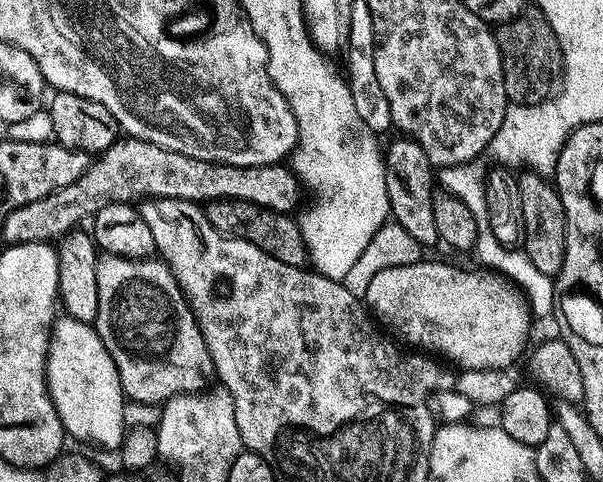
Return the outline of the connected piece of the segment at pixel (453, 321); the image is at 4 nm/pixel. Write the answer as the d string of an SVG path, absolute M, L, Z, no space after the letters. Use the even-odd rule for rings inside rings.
M429 258L416 264L394 265L370 281L366 304L385 329L393 328L388 330L405 345L413 344L413 349L445 356L440 358L453 360L461 369L511 368L528 344L530 304L507 276L493 270L479 271L467 272Z

